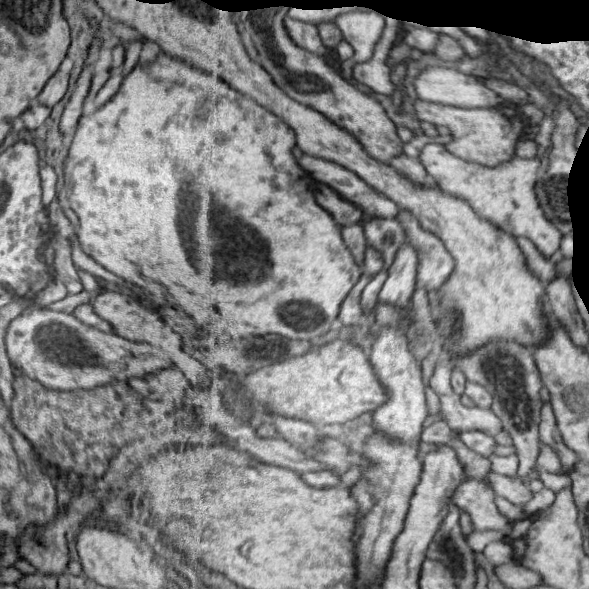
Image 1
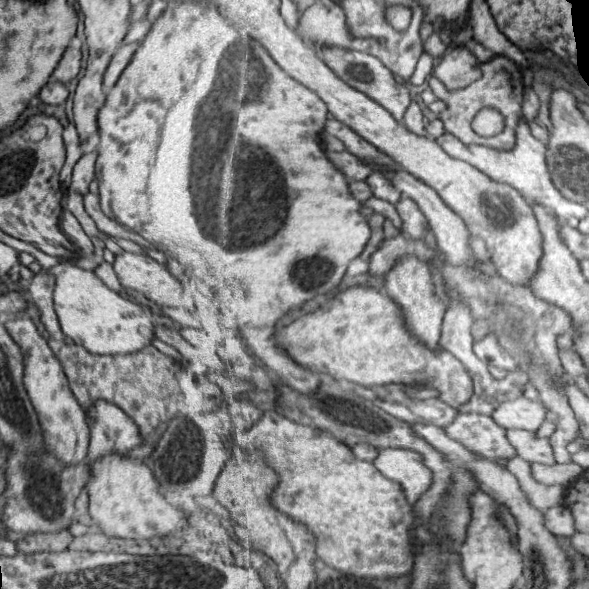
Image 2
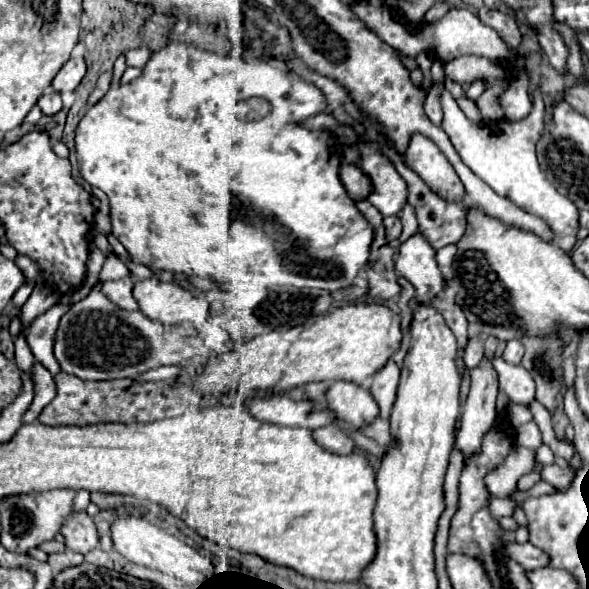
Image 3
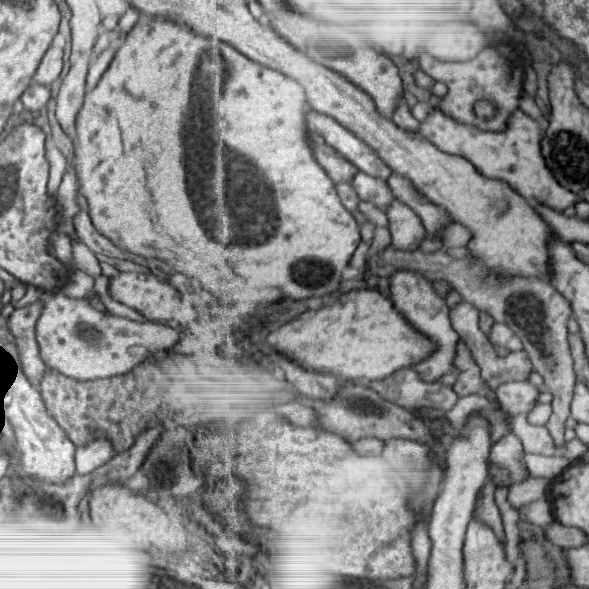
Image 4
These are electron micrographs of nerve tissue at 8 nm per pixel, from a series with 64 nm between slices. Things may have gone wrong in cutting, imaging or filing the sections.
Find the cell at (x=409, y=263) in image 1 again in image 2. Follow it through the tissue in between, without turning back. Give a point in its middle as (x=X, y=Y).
(x=415, y=226)

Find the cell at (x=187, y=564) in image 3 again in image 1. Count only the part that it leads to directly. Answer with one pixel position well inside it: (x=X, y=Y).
(x=113, y=560)

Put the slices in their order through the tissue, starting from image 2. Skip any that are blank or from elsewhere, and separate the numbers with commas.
2, 4, 1, 3

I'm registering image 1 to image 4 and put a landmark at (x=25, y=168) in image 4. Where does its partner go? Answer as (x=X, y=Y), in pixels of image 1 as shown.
(x=18, y=179)

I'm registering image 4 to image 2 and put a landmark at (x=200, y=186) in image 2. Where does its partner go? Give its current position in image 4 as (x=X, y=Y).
(x=194, y=194)

